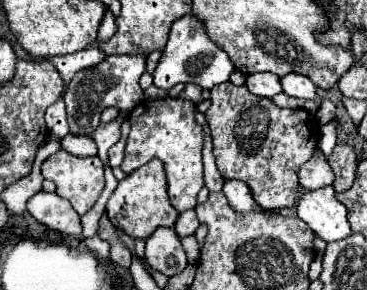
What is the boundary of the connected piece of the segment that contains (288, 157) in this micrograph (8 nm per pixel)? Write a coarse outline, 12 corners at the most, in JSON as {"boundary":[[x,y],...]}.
{"boundary":[[223,82],[205,112],[225,180],[295,206],[319,126]]}

